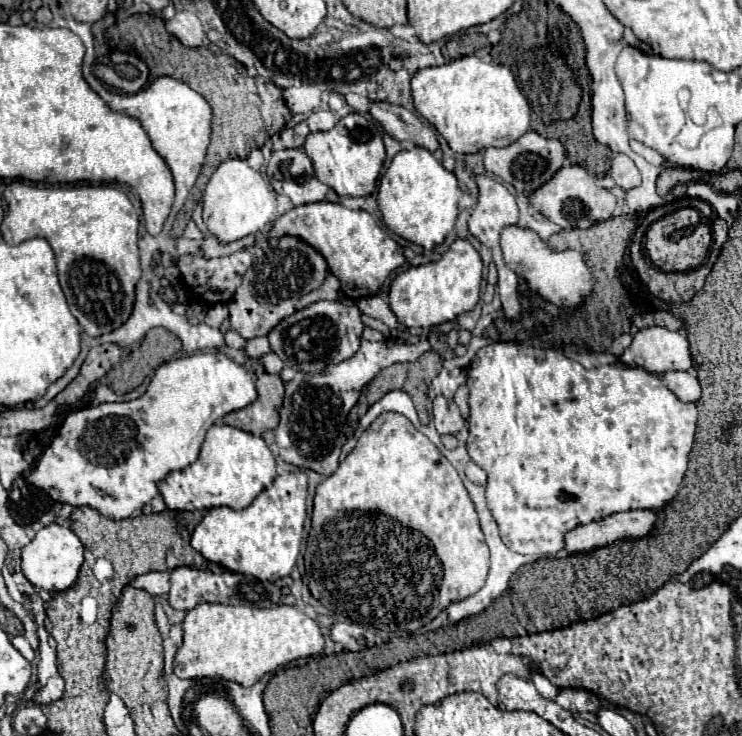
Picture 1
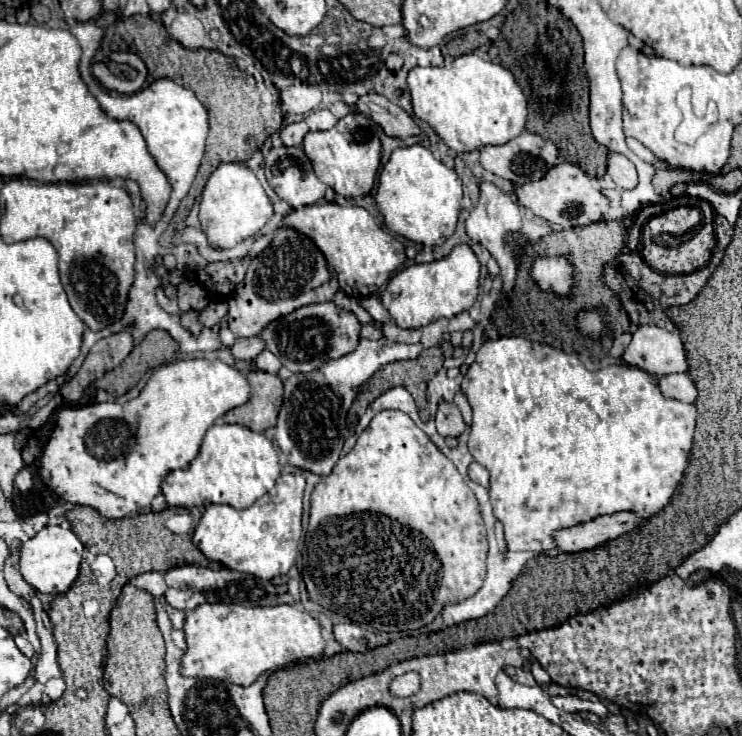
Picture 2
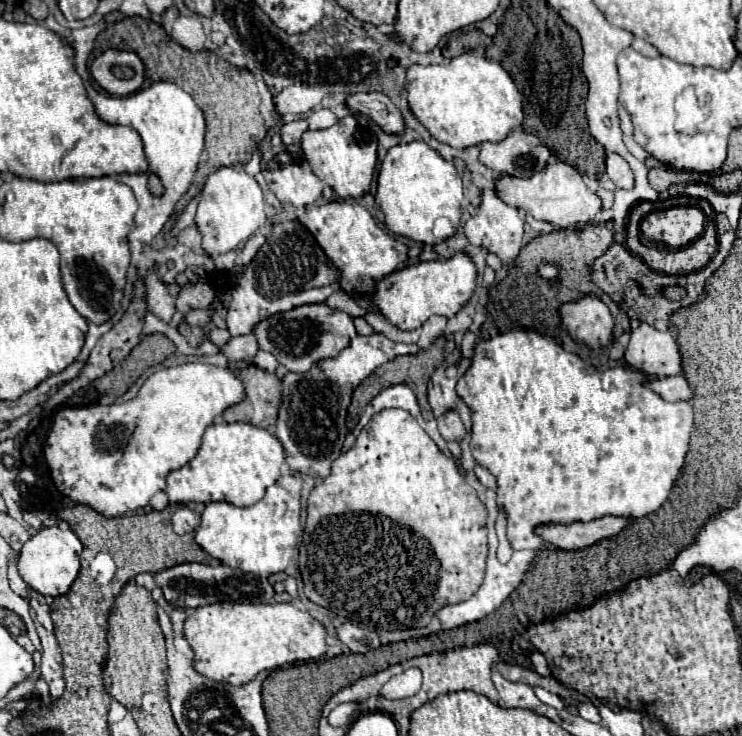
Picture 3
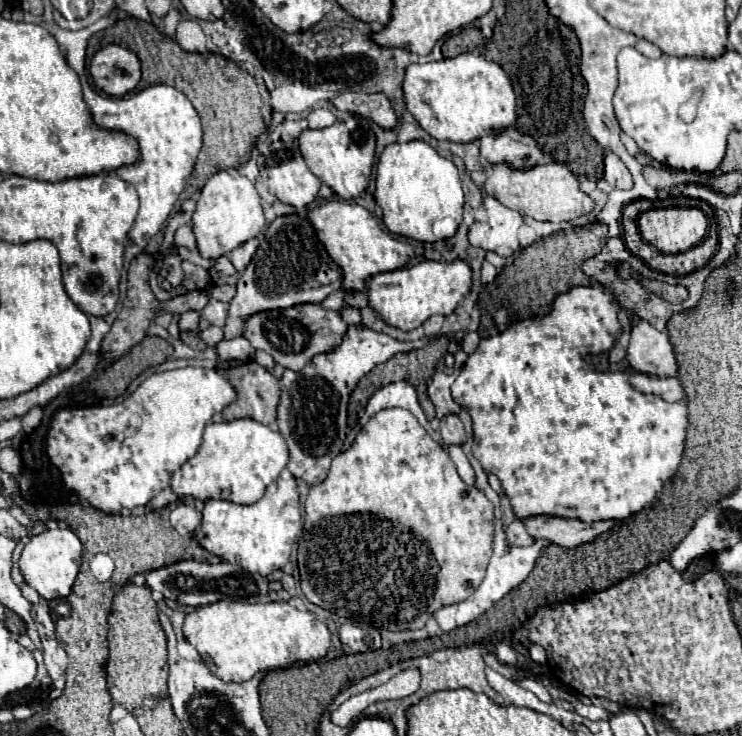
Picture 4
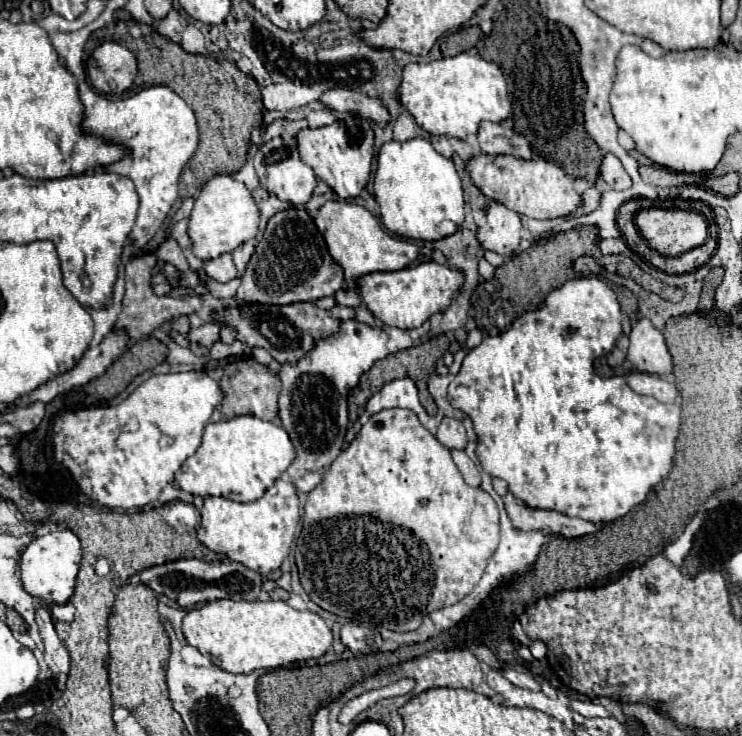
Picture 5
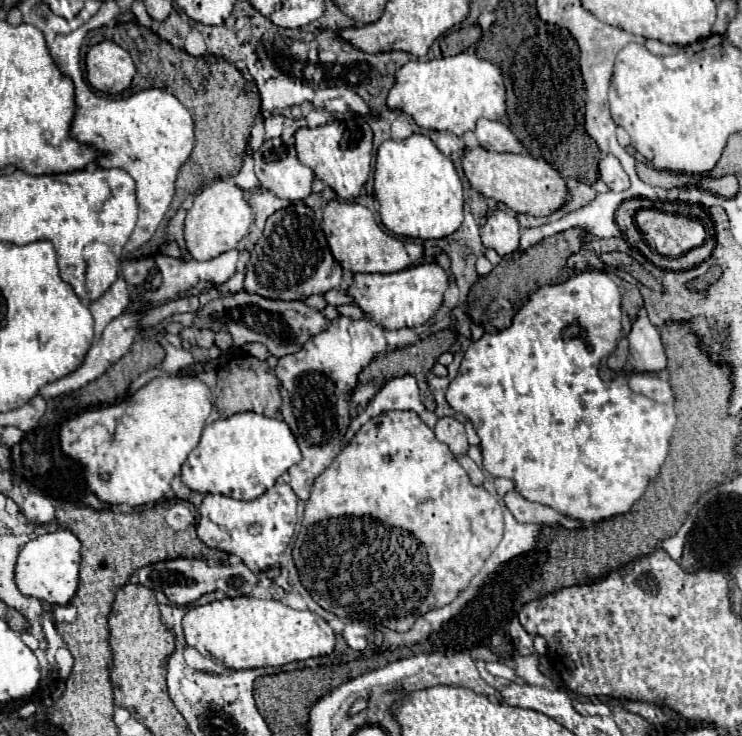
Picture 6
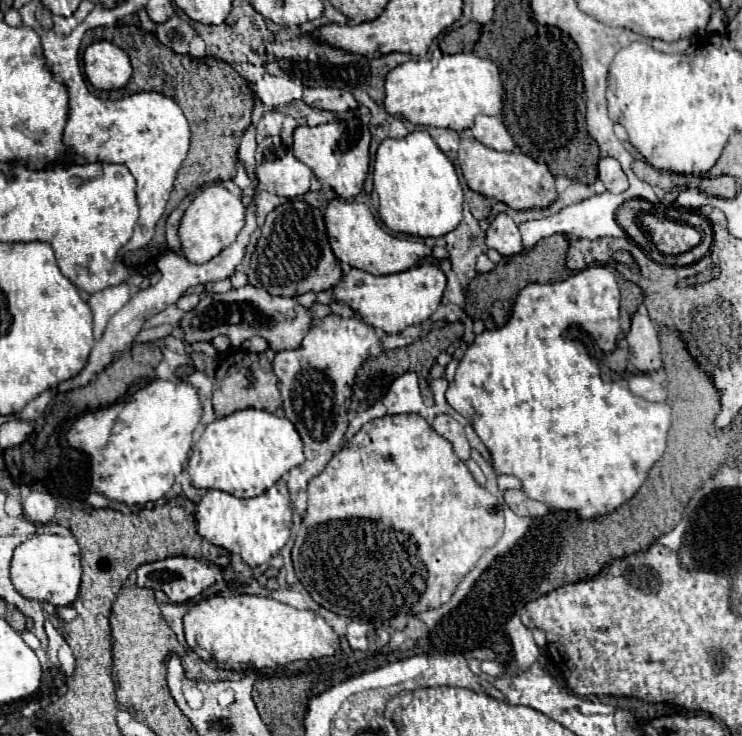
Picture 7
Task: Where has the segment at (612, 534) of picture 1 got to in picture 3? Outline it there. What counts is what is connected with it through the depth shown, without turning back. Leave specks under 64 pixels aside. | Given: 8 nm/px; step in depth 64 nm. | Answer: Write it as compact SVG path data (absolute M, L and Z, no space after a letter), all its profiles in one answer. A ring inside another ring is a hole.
M604 516L592 522L572 522L572 524L540 524L536 526L536 534L548 544L562 550L578 550L596 544L602 538L618 534L624 526L628 526L628 518Z

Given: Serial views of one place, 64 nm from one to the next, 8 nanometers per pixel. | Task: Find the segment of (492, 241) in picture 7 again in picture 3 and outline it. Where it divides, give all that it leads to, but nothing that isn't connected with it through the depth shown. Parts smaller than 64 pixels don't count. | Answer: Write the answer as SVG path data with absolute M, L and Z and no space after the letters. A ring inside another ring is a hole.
M486 188L486 190L482 192L482 204L480 204L480 208L478 208L478 214L472 216L472 218L464 224L464 232L466 232L466 238L468 238L474 246L482 246L482 248L486 248L488 252L498 254L504 264L514 266L514 260L516 260L516 256L518 256L518 252L520 252L520 248L522 248L522 234L524 234L522 226L524 226L524 220L522 220L522 216L520 216L520 212L518 212L516 208L504 204L504 202L496 196L494 188Z

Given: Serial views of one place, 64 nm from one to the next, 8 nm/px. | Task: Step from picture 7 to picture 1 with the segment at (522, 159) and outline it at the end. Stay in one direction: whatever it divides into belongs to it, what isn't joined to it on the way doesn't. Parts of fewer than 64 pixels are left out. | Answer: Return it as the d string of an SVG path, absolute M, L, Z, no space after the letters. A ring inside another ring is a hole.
M578 164L562 166L562 170L558 170L550 182L546 182L546 186L540 186L534 190L534 194L528 196L528 202L536 212L560 228L590 228L594 222L612 218L612 212L616 208L616 196L606 188L600 188L594 178Z

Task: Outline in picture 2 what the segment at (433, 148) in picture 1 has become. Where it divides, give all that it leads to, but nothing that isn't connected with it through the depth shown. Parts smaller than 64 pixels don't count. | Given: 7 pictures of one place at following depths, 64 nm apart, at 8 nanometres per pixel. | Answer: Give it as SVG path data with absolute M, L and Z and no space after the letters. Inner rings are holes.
M364 94L354 104L356 110L368 114L388 136L394 138L408 138L408 136L424 136L422 130L414 124L414 120L394 102L384 98L382 94Z

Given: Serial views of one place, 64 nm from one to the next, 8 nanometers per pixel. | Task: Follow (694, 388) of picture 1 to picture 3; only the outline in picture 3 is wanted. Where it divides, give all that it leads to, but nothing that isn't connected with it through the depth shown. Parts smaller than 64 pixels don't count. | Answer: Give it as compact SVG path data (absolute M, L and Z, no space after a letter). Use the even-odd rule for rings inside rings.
M682 374L668 376L668 378L650 378L646 386L656 394L660 394L666 402L680 402L692 398L692 390Z

